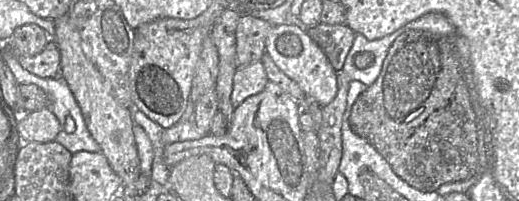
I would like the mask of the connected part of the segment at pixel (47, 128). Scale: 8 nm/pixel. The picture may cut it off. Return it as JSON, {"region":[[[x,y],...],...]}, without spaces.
{"region":[[[47,108],[23,114],[17,122],[20,144],[53,142],[59,132],[59,121]]]}

